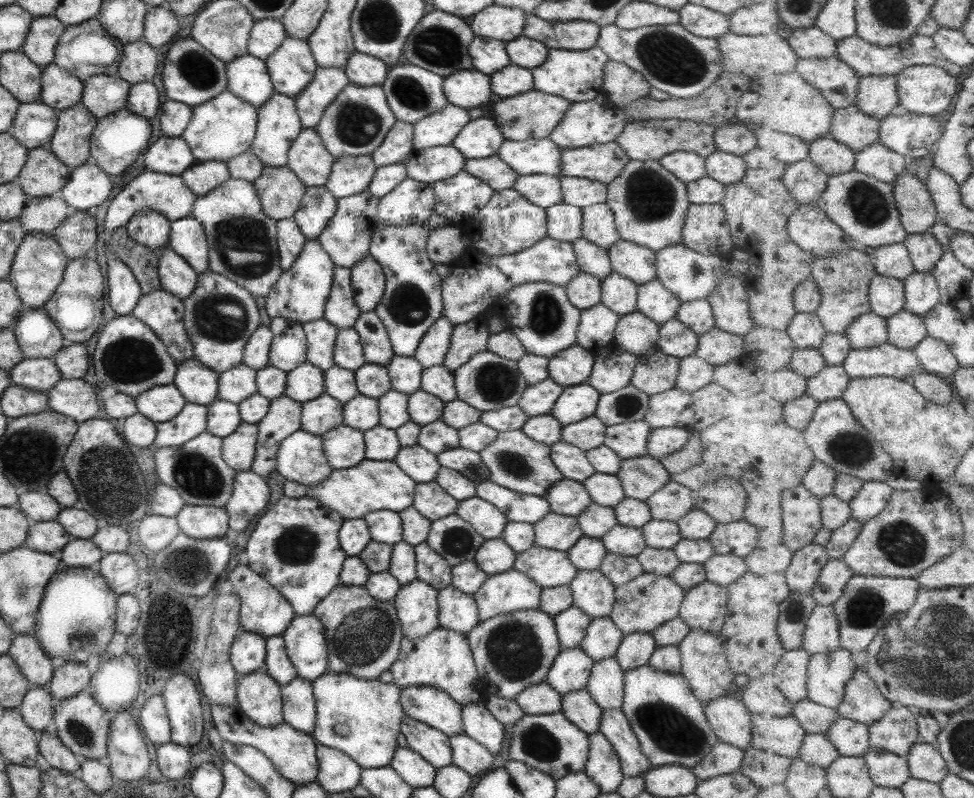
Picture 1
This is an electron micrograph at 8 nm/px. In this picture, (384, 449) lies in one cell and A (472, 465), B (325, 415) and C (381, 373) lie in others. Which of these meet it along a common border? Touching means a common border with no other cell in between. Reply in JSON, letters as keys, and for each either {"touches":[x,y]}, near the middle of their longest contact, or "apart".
{"A":"apart","B":"apart","C":"apart"}

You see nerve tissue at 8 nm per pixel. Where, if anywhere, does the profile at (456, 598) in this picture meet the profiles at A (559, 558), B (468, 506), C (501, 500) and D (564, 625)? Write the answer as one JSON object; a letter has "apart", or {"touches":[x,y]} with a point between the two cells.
{"A":"apart","B":"apart","C":"apart","D":"apart"}

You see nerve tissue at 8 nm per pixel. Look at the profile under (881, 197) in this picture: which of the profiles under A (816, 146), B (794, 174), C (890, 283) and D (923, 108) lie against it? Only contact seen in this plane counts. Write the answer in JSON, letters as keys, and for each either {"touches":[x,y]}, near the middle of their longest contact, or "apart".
{"A":{"touches":[842,173]},"B":{"touches":[825,191]},"C":"apart","D":"apart"}

